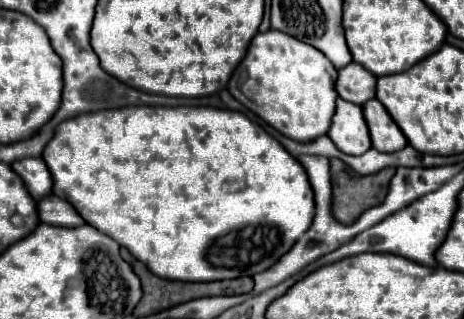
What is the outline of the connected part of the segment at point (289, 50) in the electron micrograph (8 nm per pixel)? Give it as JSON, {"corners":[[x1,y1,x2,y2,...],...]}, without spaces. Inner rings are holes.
{"corners":[[259,32,247,50,247,56,235,68,227,90,245,108,255,112,283,136,309,142,327,134,335,112,335,78,333,64,313,46,303,44,283,32]]}

